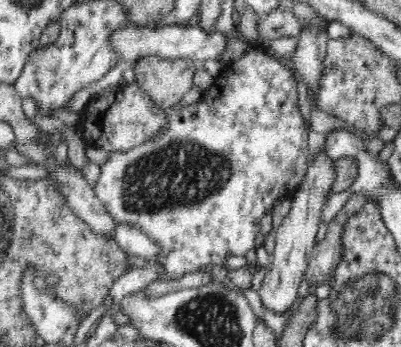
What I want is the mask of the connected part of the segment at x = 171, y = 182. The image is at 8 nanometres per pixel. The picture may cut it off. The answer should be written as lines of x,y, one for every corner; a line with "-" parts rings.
253,46
244,53
244,57
233,61
229,71
221,77
221,95
218,95
218,89
215,89
214,83
206,92
205,99
179,111
171,112
167,117
165,129
161,129
161,133
155,135
151,141
141,143
141,145
125,152
111,152
111,161
100,166
100,175
94,186
94,192
100,202
103,203
104,208
116,222
123,223
125,221
127,225
143,229
143,232
147,233
151,240
161,248
157,263
164,268
168,279
179,279
195,269
209,265
209,263
219,265
227,259
227,255
245,256
251,249
256,249
261,239
259,221
268,211
272,211
278,199
287,198
290,193
295,193
307,161
307,140
310,138
310,132
309,129
305,128
299,104
297,104
297,78
295,78
294,71
273,57
272,52

